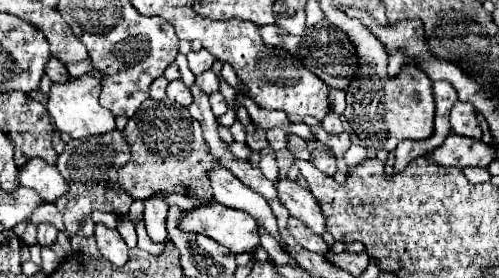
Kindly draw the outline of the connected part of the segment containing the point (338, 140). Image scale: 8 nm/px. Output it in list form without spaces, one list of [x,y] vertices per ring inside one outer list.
[[[344,131],[344,133],[340,133],[340,135],[328,135],[326,145],[328,145],[328,147],[334,151],[334,155],[336,155],[337,168],[347,174],[348,169],[346,168],[346,163],[344,161],[344,154],[348,151],[348,147],[352,145],[350,135],[348,135],[346,131]]]

